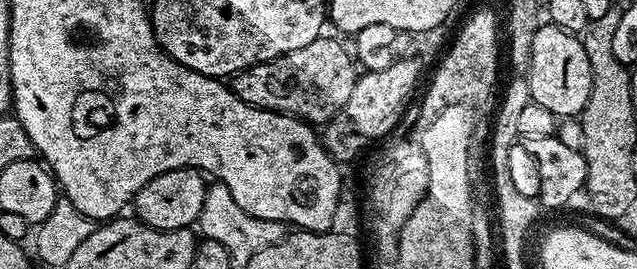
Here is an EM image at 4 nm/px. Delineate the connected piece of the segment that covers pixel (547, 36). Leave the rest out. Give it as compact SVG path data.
M541 23L534 34L527 78L532 103L546 106L546 110L550 110L550 114L557 118L579 117L590 98L592 85L590 58L586 58L583 39L579 35L562 30L554 23Z

